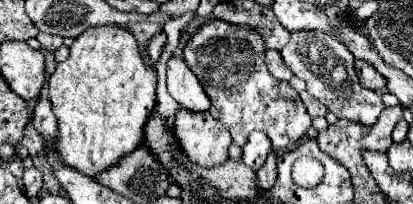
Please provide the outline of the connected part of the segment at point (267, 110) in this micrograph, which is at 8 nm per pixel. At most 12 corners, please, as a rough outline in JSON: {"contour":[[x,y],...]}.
{"contour":[[211,19],[183,55],[235,145],[283,149],[311,117],[259,31]]}

